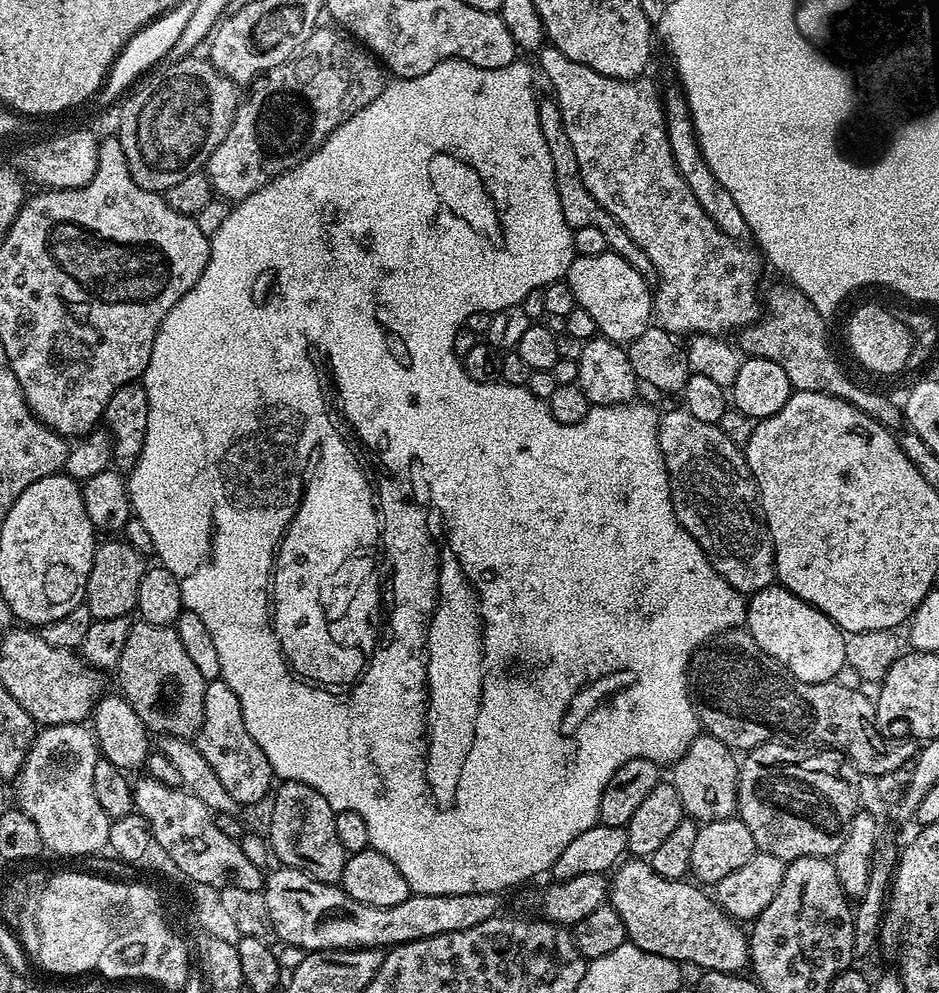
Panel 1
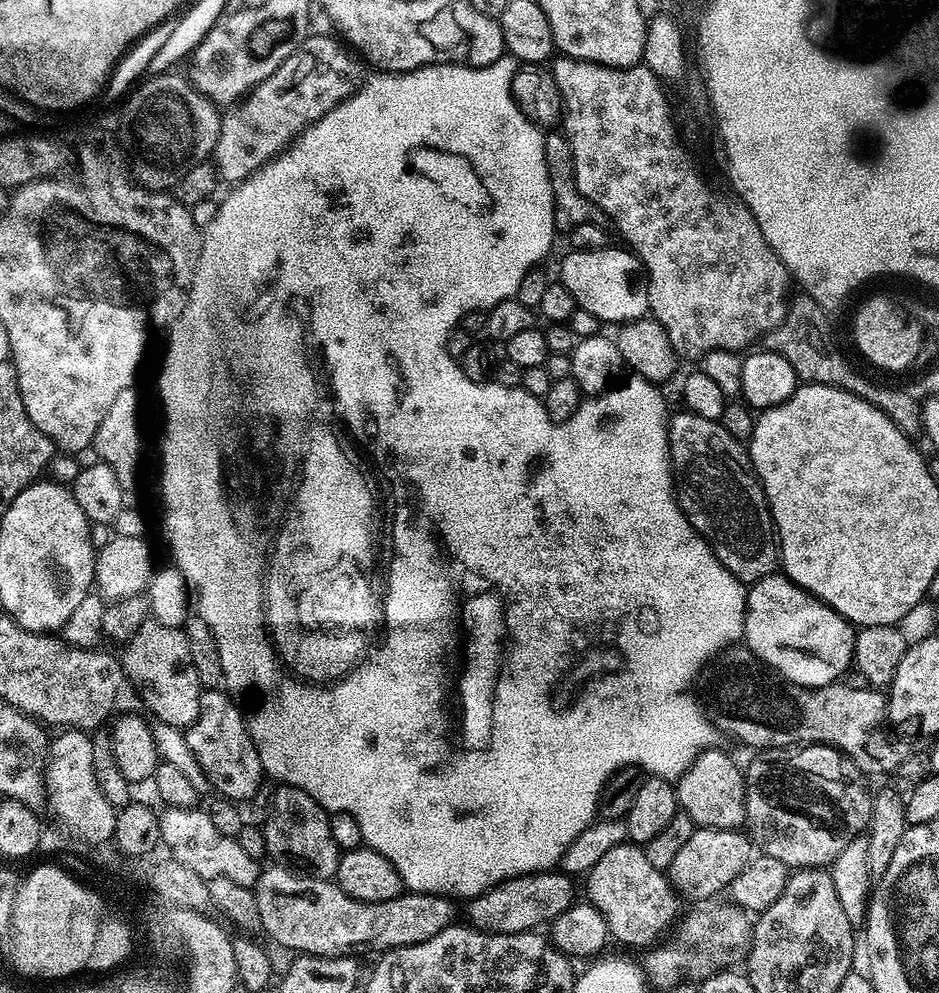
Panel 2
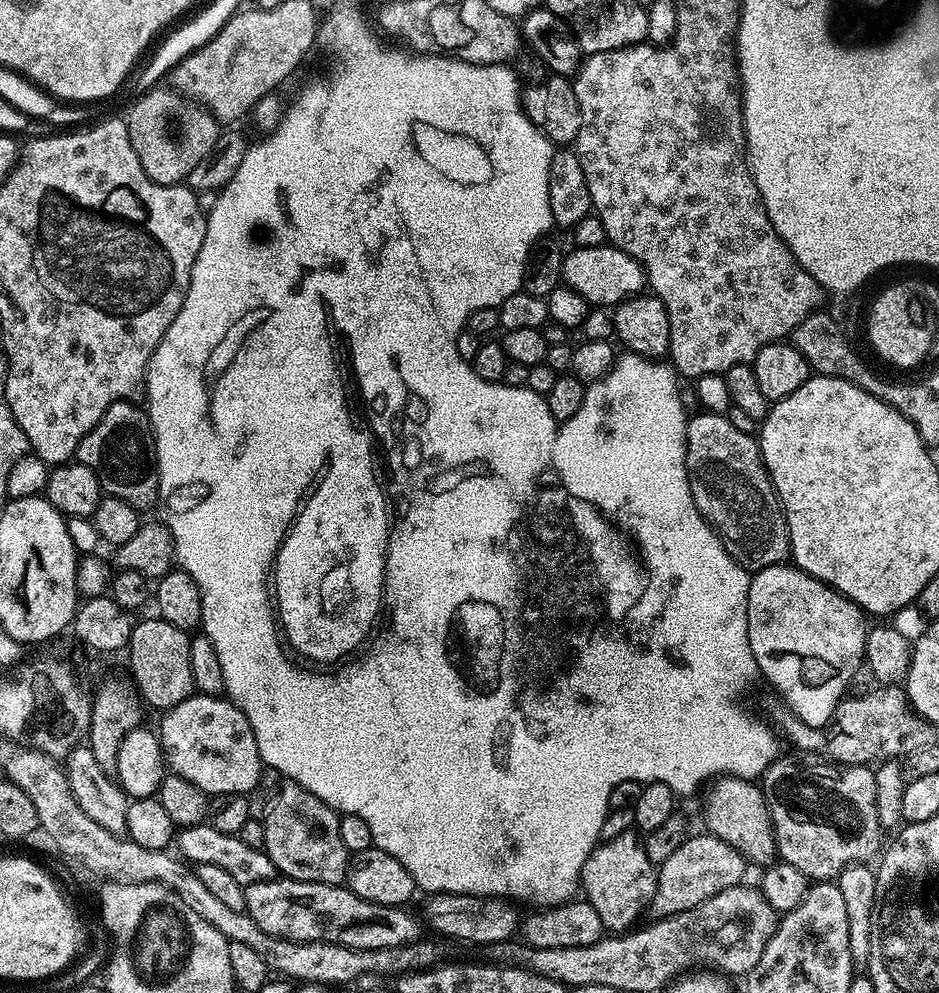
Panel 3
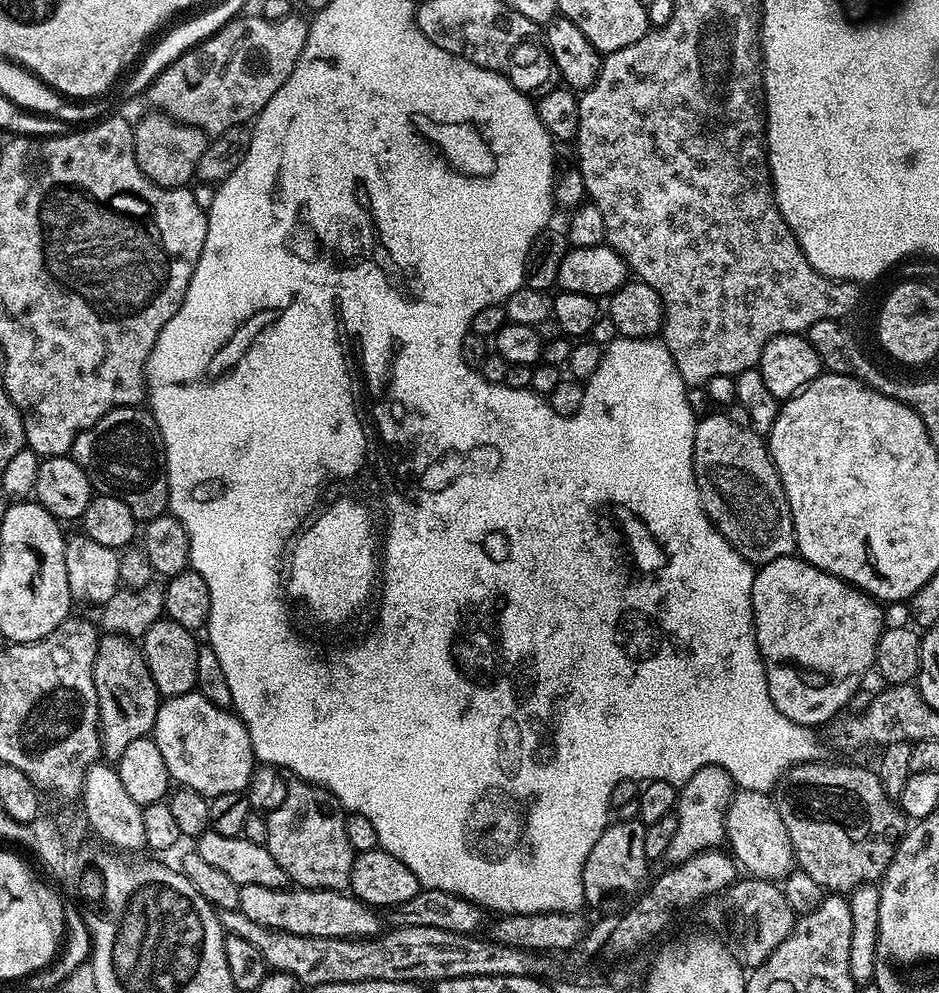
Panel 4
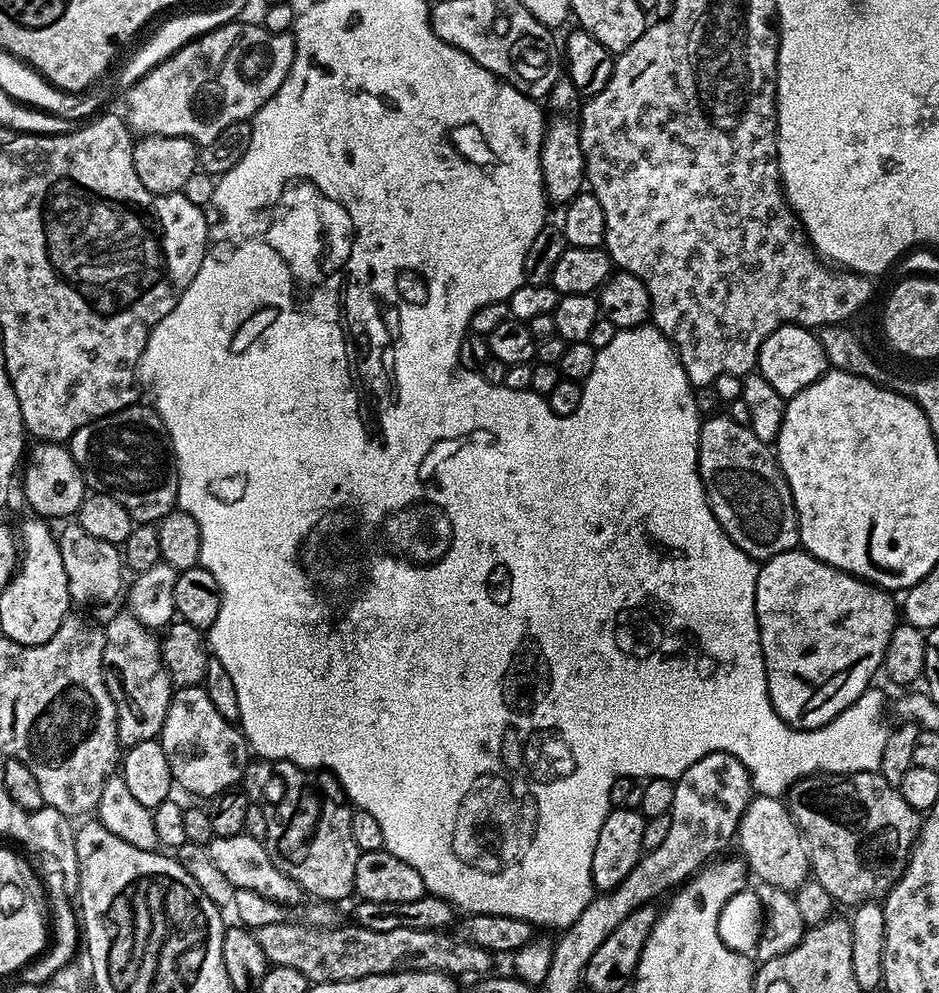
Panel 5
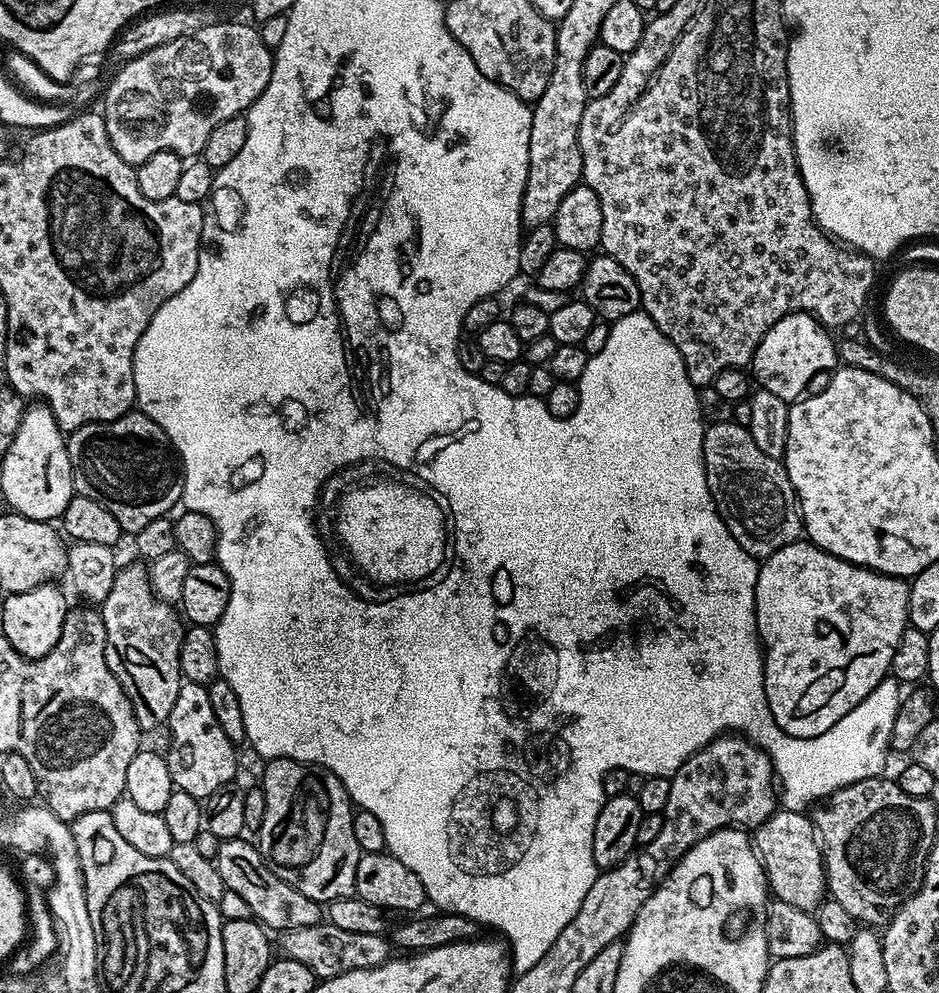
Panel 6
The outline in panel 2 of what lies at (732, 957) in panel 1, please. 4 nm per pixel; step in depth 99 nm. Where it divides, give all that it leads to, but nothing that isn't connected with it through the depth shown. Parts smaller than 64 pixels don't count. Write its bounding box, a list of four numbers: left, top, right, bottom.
[586,842,677,949]

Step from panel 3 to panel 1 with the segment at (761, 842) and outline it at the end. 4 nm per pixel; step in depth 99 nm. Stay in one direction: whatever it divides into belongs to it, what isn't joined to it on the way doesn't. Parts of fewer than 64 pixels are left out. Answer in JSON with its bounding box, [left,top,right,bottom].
[670,734,740,821]

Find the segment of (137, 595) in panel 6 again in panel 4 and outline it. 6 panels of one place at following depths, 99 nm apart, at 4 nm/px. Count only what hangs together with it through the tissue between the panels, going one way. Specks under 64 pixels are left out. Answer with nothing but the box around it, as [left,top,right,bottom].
[92,635,162,762]

